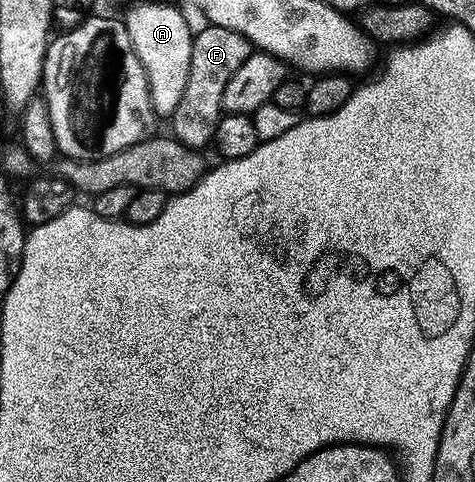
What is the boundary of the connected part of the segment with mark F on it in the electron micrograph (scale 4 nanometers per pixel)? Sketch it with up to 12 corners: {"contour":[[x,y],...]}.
{"contour":[[195,31],[171,133],[215,139],[227,81],[254,50],[238,32]]}

